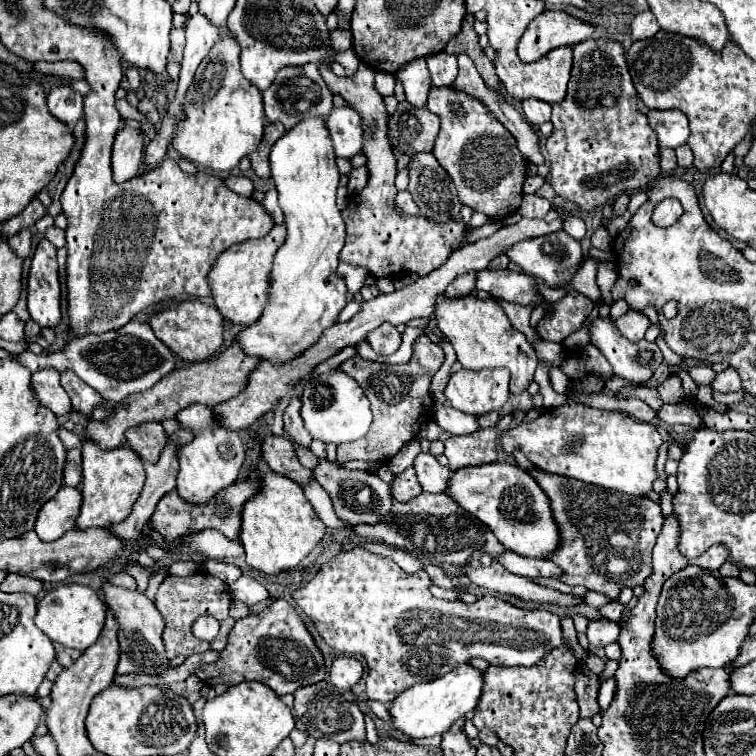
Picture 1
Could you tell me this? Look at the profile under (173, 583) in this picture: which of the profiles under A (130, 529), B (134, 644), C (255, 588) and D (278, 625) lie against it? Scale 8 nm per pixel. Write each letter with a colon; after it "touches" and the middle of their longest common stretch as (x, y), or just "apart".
A: apart
B: touches (162, 630)
C: touches (230, 592)
D: touches (228, 636)

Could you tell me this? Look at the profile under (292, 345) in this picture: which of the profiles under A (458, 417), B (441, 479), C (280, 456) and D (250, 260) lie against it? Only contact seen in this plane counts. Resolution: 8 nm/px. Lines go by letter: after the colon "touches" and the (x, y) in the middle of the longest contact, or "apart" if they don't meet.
A: apart
B: apart
C: apart
D: touches (268, 276)

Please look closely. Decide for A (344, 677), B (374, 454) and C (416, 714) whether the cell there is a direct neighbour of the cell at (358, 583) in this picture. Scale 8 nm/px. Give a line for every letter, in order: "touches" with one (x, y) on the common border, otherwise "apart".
A: touches (346, 654)
B: apart
C: touches (426, 681)

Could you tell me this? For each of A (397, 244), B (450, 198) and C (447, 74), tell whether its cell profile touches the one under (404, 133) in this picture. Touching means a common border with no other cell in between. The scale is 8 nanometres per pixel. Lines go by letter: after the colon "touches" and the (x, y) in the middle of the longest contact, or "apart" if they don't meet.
A: touches (388, 136)
B: touches (421, 151)
C: apart

